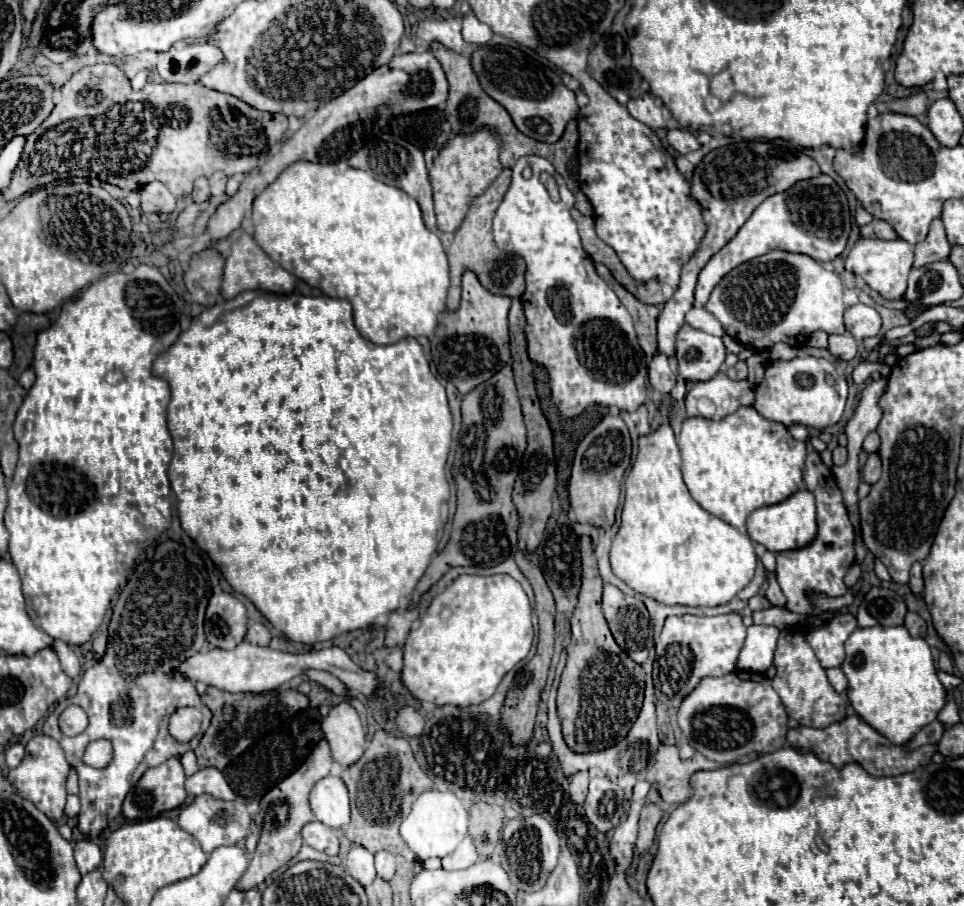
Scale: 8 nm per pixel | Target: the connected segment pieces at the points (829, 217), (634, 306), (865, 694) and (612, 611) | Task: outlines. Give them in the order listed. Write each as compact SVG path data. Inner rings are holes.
M826 174L810 178L806 182L794 184L788 194L774 194L766 198L746 220L746 224L738 230L738 234L710 258L704 270L698 276L698 286L694 294L694 306L704 306L714 290L714 286L736 266L766 254L772 248L784 252L806 254L816 262L834 260L848 242L850 234L850 210L848 200L840 186Z
M596 264L596 272L600 274L600 278L604 278L606 284L610 284L610 288L616 292L616 296L620 298L620 302L626 306L626 310L630 312L636 332L638 332L638 342L642 346L642 350L646 352L648 358L652 358L658 348L656 348L656 320L660 310L656 306L648 306L642 304L640 300L636 300L628 290L624 290L610 274L610 270L602 264Z
M872 626L872 628L856 628L846 640L846 660L842 664L842 672L848 678L848 700L856 714L864 718L874 730L886 736L892 744L906 744L918 730L936 720L938 712L944 708L946 696L944 686L938 680L934 658L930 646L924 638L914 638L908 634L904 626Z
M606 584L602 610L616 644L624 652L632 654L646 648L646 640L650 634L650 616L640 600L626 596L612 584Z

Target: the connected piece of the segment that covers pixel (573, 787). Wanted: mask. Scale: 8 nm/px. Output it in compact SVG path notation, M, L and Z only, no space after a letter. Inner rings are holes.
M576 772L570 776L570 796L574 802L582 802L588 792L588 772Z

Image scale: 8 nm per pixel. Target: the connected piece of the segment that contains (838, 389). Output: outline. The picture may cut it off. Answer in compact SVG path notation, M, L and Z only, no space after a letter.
M804 356L788 362L768 362L764 380L756 386L756 402L752 406L768 420L776 420L786 426L804 424L808 428L824 430L842 418L847 398L847 380L838 374L838 368L832 362L826 358Z

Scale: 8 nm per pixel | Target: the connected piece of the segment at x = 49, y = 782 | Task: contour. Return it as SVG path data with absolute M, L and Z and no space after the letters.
M36 734L26 744L26 756L22 764L8 772L10 782L20 790L20 796L34 802L38 810L42 810L50 820L60 820L64 816L64 804L66 804L66 776L68 776L70 764L64 756L62 746L46 734Z

